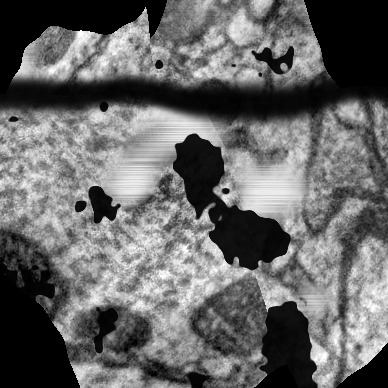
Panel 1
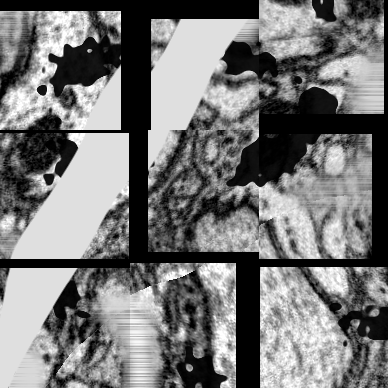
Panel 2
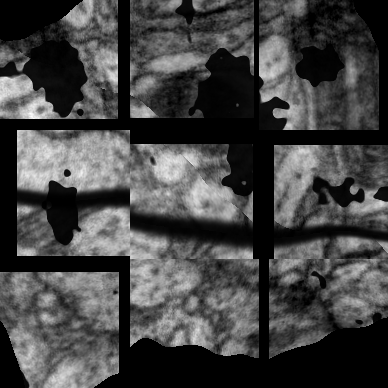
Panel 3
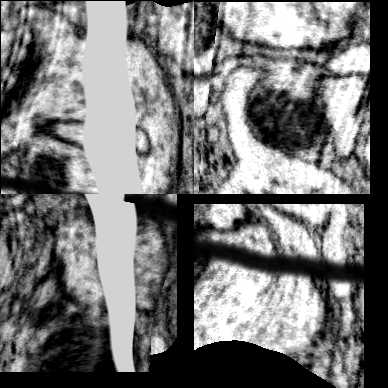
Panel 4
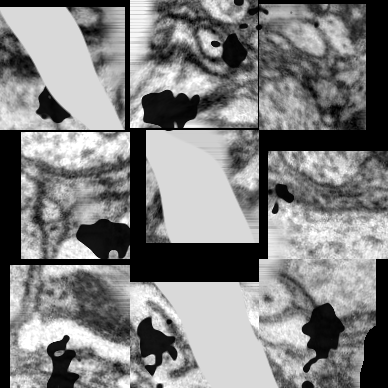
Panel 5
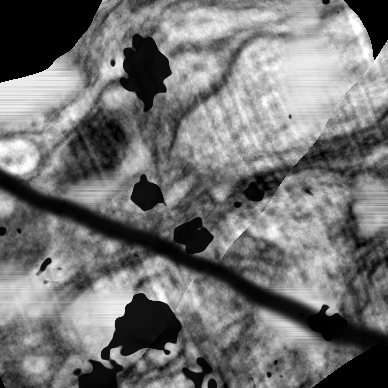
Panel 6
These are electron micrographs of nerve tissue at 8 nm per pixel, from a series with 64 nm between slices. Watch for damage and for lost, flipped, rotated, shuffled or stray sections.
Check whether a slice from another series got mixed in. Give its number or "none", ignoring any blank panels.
1

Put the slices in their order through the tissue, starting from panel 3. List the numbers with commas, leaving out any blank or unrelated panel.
3, 6, 5, 4, 2

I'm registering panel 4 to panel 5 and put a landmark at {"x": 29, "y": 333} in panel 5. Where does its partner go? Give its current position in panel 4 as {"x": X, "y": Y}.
{"x": 354, "y": 64}

